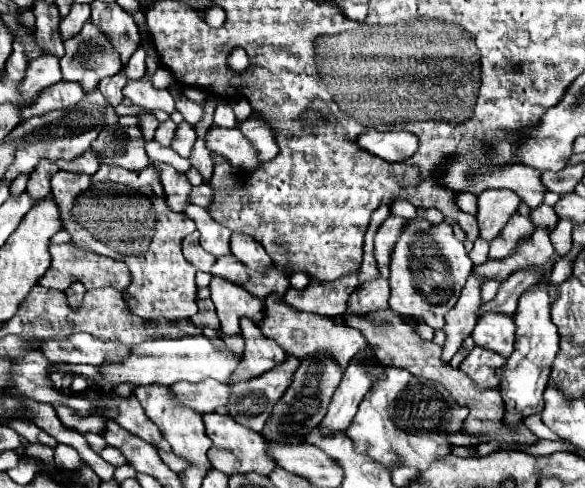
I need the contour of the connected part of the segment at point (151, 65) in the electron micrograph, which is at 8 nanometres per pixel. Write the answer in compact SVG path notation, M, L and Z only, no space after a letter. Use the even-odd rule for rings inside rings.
M148 55L146 58L147 71L143 79L139 81L129 81L123 89L123 95L133 103L139 105L147 111L165 111L165 113L173 113L175 111L175 101L169 95L167 89L155 89L151 85L151 80L158 68L155 57Z

